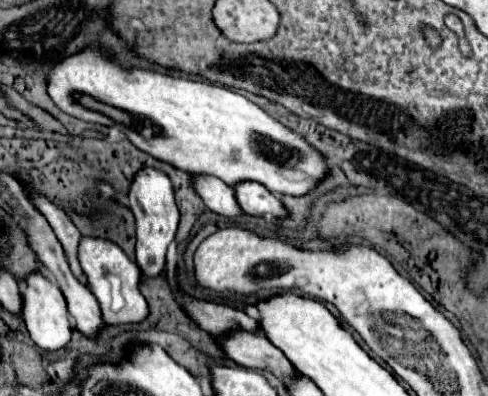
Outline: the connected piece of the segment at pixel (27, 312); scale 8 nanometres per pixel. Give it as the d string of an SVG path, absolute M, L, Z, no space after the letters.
M29 274L25 282L27 286L23 288L23 320L33 342L45 352L65 350L67 344L71 342L73 326L71 326L69 310L65 306L65 296L61 294L61 288L57 286L57 282L51 282L43 274Z

